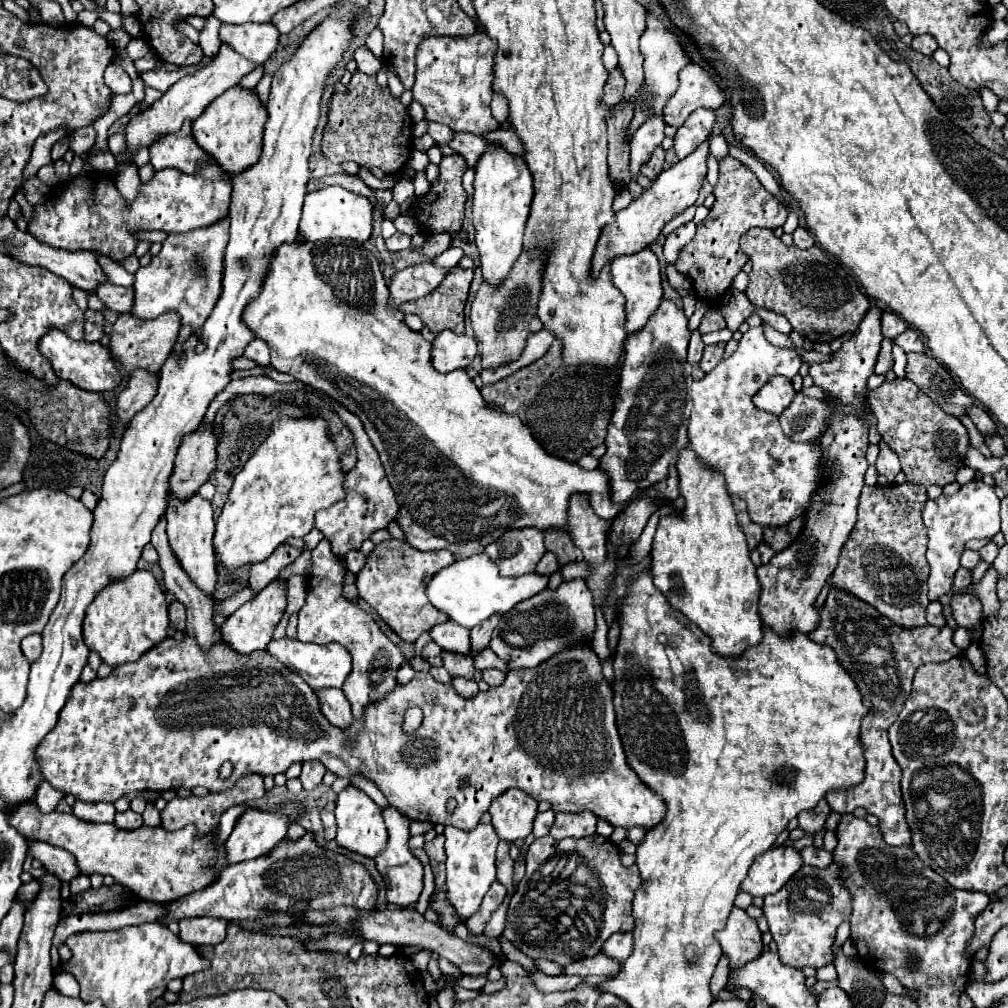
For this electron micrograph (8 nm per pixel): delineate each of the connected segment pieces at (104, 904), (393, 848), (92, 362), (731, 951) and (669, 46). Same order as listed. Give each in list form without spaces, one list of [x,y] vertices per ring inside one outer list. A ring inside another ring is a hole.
[[[23,803],[21,807],[13,807],[13,811],[9,811],[9,825],[15,827],[25,839],[45,841],[53,847],[67,849],[77,859],[77,867],[83,875],[111,875],[119,883],[115,883],[113,887],[101,887],[97,891],[89,889],[79,895],[71,895],[63,901],[63,917],[89,911],[97,913],[121,909],[133,905],[137,897],[143,901],[173,901],[183,895],[189,895],[191,891],[207,887],[227,865],[225,849],[221,847],[213,851],[211,847],[211,837],[215,831],[207,835],[197,835],[193,825],[187,825],[179,831],[165,831],[163,827],[145,825],[133,831],[119,831],[115,825],[97,825],[81,821],[73,813],[43,813],[41,809],[37,809],[35,803]]]
[[[387,805],[383,809],[383,819],[385,819],[387,831],[389,831],[389,843],[385,845],[385,851],[381,851],[381,855],[377,855],[375,865],[387,881],[387,901],[397,907],[407,907],[409,903],[415,903],[419,899],[419,893],[423,891],[423,867],[421,867],[421,861],[409,851],[409,845],[407,845],[407,841],[411,837],[409,819],[391,805]]]
[[[49,329],[41,341],[39,341],[39,351],[41,355],[51,363],[55,375],[59,375],[61,379],[71,381],[73,385],[77,385],[79,389],[85,391],[109,391],[115,389],[121,381],[119,369],[115,367],[115,363],[109,357],[107,347],[97,345],[97,343],[89,343],[89,341],[75,341],[69,339],[69,335],[61,333],[59,329]]]
[[[739,907],[731,909],[725,927],[717,931],[715,937],[733,967],[741,967],[747,961],[755,959],[763,949],[757,921]]]
[[[647,11],[647,27],[641,35],[641,55],[643,55],[645,83],[641,85],[641,91],[637,91],[637,99],[633,99],[633,119],[629,123],[627,137],[633,137],[633,131],[637,131],[637,127],[641,127],[645,119],[649,119],[649,115],[663,115],[663,107],[667,99],[673,95],[673,91],[679,85],[677,75],[689,63],[689,55],[681,47],[679,37],[671,29],[663,27],[663,21],[651,11]]]

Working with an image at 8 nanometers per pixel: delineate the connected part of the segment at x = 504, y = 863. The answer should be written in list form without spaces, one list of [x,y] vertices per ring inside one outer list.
[[[500,841],[496,852],[497,880],[507,888],[507,896],[513,896],[513,873],[514,861],[509,856],[509,844]]]

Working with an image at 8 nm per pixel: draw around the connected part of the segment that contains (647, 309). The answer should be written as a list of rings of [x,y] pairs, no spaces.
[[[649,247],[641,249],[639,253],[633,253],[633,255],[619,255],[611,263],[611,277],[613,277],[613,285],[627,299],[627,305],[625,305],[625,309],[627,309],[625,329],[627,329],[627,333],[633,333],[633,331],[641,329],[647,323],[647,319],[657,309],[657,305],[659,305],[659,301],[663,297],[661,275],[659,275],[659,261],[657,261],[655,253]]]

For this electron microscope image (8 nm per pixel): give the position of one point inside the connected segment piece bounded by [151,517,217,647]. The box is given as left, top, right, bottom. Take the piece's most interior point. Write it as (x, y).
(200, 624)

